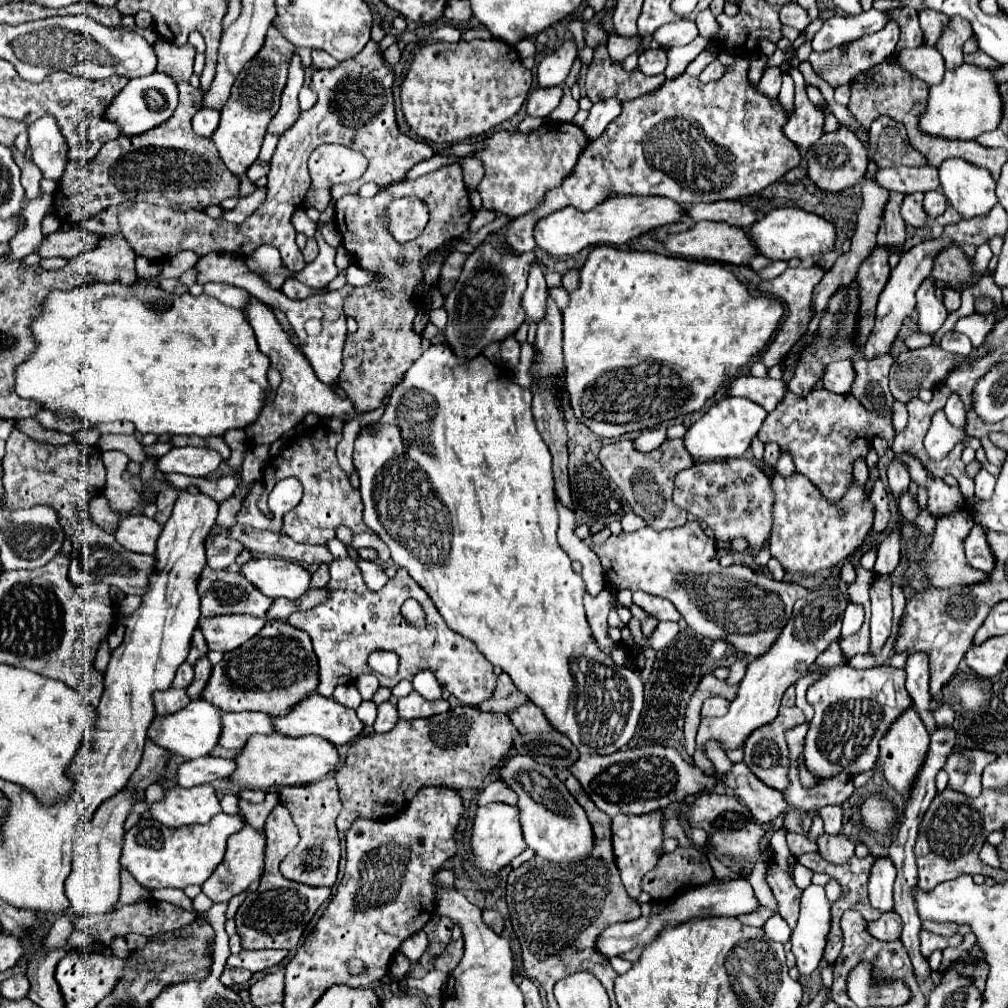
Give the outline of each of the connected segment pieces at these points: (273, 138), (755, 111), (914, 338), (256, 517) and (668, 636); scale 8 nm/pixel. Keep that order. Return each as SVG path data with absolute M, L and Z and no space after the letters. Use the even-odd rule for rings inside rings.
M267 131L265 141L263 141L263 149L261 149L261 157L259 157L259 161L269 161L269 159L271 159L271 155L273 155L273 151L275 151L275 147L277 147L277 141L279 141L279 135Z
M747 55L747 57L735 57L735 63L733 63L731 67L727 67L725 75L723 75L721 79L717 79L717 81L701 83L697 77L689 77L687 73L683 73L683 75L679 75L679 77L675 77L675 79L665 81L665 83L663 83L657 91L653 91L653 93L647 93L647 95L641 95L641 97L637 97L637 99L625 101L621 115L603 131L603 135L601 135L599 139L595 139L595 141L583 151L583 157L579 159L575 171L563 181L563 185L551 189L551 191L547 193L545 201L543 201L541 205L537 205L533 211L529 211L529 213L525 213L523 217L517 217L517 219L511 221L511 225L509 225L507 233L505 233L507 243L511 245L511 249L515 249L517 253L531 251L531 249L535 247L535 241L533 241L533 225L535 225L541 217L545 217L545 215L549 215L549 213L553 213L553 211L557 211L557 209L563 209L563 207L567 207L567 205L573 205L573 207L577 207L577 209L581 209L581 211L589 211L589 209L593 209L597 203L601 203L603 197L607 197L607 195L611 195L611 193L619 193L619 195L663 195L663 197L669 197L669 199L673 199L673 201L677 201L677 203L681 203L681 205L697 205L697 203L703 203L703 201L721 201L721 199L743 199L743 197L747 197L747 195L759 193L761 189L765 189L765 187L769 187L771 183L779 181L789 169L797 167L797 165L801 163L801 153L799 153L797 145L783 133L783 127L785 127L789 115L787 115L785 109L781 107L779 99L771 99L771 97L763 95L763 93L749 81L749 77L747 77L747 75L749 75L749 63L751 63L751 57L749 57L749 55Z
M913 333L913 335L909 335L907 339L905 339L905 343L907 343L907 347L909 349L919 349L919 347L927 347L927 345L931 345L931 335L923 335L923 333Z
M257 481L251 489L251 493L247 495L247 499L243 501L243 507L241 511L237 513L237 523L243 523L243 525L251 525L251 527L257 527L257 529L263 529L263 531L279 531L281 527L281 519L267 519L259 509L257 509L257 501L261 497L261 491L263 491L263 481Z
M662 621L657 625L657 629L647 637L647 643L651 645L651 649L661 651L663 647L667 647L667 645L675 639L675 635L677 635L677 633L679 633L677 623Z

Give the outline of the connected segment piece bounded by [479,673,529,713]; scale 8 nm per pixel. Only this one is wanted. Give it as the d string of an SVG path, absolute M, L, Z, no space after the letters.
M507 673L499 675L499 685L493 693L493 697L489 701L483 701L479 705L481 711L499 711L499 713L511 713L515 707L521 707L529 703L529 697L519 693L519 689L515 689L515 683L511 681L511 677L507 677Z

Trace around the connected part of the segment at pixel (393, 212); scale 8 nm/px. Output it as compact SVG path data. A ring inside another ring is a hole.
M416 197L395 200L386 211L386 225L391 235L405 243L419 237L429 221L427 205Z

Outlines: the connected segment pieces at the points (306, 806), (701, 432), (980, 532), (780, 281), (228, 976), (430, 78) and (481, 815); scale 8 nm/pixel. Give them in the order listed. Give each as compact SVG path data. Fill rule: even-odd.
M327 775L321 781L307 783L301 787L299 785L283 787L279 791L279 799L281 799L281 805L289 809L293 823L297 825L301 835L299 845L281 863L283 877L297 883L305 883L305 885L333 887L333 883L337 881L337 865L341 857L341 841L335 827L335 819L341 811L341 799L337 793L335 777Z
M727 397L715 403L699 421L691 425L685 433L687 451L697 461L711 461L711 459L729 459L729 457L743 457L743 453L751 447L751 441L757 437L759 427L763 425L767 413L763 407L747 401L745 397Z
M975 525L971 529L967 539L963 541L963 547L969 565L985 573L991 573L991 569L995 569L995 555L991 553L991 545L987 545L987 531L981 525Z
M801 267L801 269L787 269L783 275L771 279L771 281L759 283L761 293L769 293L771 297L777 297L777 299L781 299L787 305L785 323L781 323L781 329L777 331L775 339L769 343L767 351L761 355L761 361L767 367L773 367L773 365L785 361L785 355L791 349L791 345L795 345L797 339L799 339L799 335L803 335L807 331L807 325L811 321L811 293L813 293L813 287L821 281L821 277L823 277L823 271L821 269L817 269L817 267L803 269Z
M225 967L223 975L221 975L221 983L227 985L227 987L247 983L249 979L251 979L251 971L247 971L247 969L231 969L231 967Z
M473 39L473 41L457 41L457 43L431 43L417 51L407 77L401 83L401 101L407 123L421 139L429 139L433 143L455 143L467 139L471 135L487 133L495 125L511 119L527 99L531 89L533 75L523 67L521 57L517 55L513 45L507 45L499 39Z
M491 803L477 809L475 825L471 831L471 845L475 853L475 865L483 873L495 873L503 865L509 865L519 853L527 849L523 841L523 831L519 825L519 807L517 805L503 805L503 803Z

